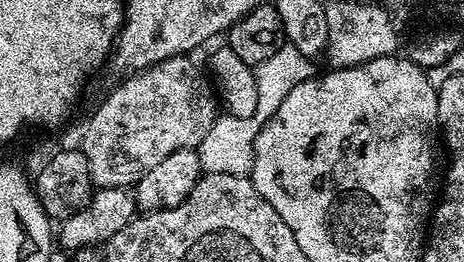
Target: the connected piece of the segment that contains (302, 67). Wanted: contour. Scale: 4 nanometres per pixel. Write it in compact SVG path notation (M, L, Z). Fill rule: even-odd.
M285 45L269 61L261 61L254 68L257 89L259 90L259 104L254 116L249 119L238 119L226 113L216 114L213 125L209 125L209 133L199 142L199 160L204 172L208 175L213 173L225 173L226 175L250 176L251 166L255 160L255 142L260 126L270 119L271 114L289 97L289 93L297 85L304 83L306 79L312 78L312 60L302 55L296 47Z

